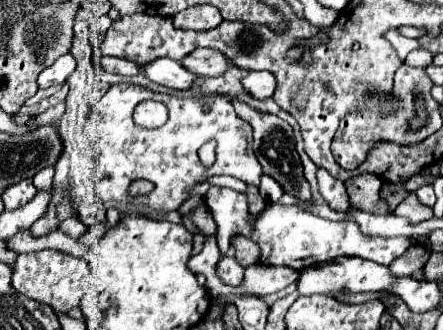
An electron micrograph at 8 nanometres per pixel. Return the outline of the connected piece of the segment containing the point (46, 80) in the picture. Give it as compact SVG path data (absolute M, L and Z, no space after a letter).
M71 53L59 57L51 67L47 67L41 75L39 75L39 87L47 89L55 83L65 83L67 77L75 71L75 59L71 57Z

